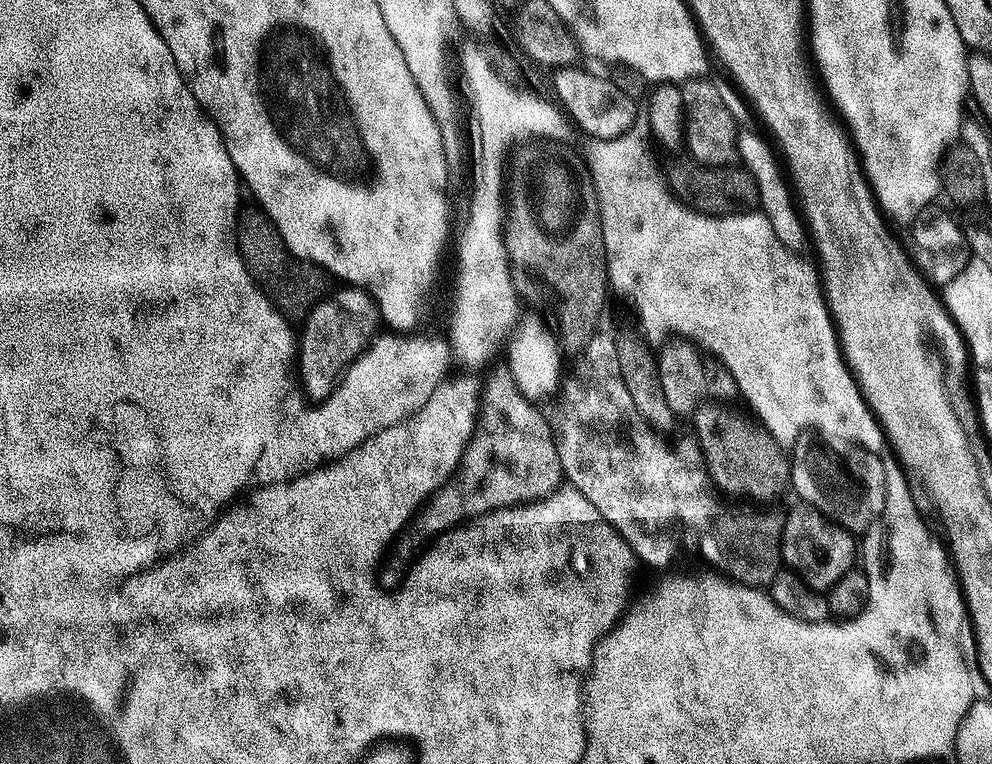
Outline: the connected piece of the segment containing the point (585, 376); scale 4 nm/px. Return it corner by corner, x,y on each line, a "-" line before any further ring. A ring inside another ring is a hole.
618,358
577,359
574,366
576,369
572,377
563,381
558,396
560,417
554,420
556,449
564,471
563,479
567,483
569,480
581,492
577,493
586,501
587,507
598,510
605,522
614,526
617,534
632,547
637,561
644,563
645,560
652,568
664,568
673,563
674,557
667,551
667,536
662,524
686,511
684,485
688,482
688,472
684,469
685,461
671,461
668,456
672,449
669,442
660,437
663,435
648,423
638,406
634,406
634,398
630,398
630,390
624,381
624,372
618,366

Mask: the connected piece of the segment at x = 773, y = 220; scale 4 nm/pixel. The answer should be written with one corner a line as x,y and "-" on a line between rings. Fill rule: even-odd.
741,131
737,137
739,159
741,161
744,159
742,161
743,167
756,179
760,194
759,211
764,213
764,217
768,219
770,226
774,226
774,234
778,234
778,242
782,242
782,246
786,246
791,252
803,253
804,247
809,247
810,244
810,233
806,227
806,221
797,201
794,199
789,177
778,159
773,145
767,139
765,140
756,132
-
771,147
774,153
772,153

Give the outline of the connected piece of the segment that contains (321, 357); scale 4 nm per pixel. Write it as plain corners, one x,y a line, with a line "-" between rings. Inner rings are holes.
351,286
341,287
341,292
333,291
315,304
304,317
304,333
298,336
298,376
302,389
309,401
319,402
328,397
334,382
341,379
342,373
354,363
372,344
382,319
375,300
367,292

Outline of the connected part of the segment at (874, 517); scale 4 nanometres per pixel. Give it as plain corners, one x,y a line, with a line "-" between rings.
801,434
796,437
790,448
790,488
796,491
801,501
817,508
819,512
847,528
853,534
863,533
884,515
886,498
886,474
880,457
865,448
849,446
847,443
833,442
820,434

